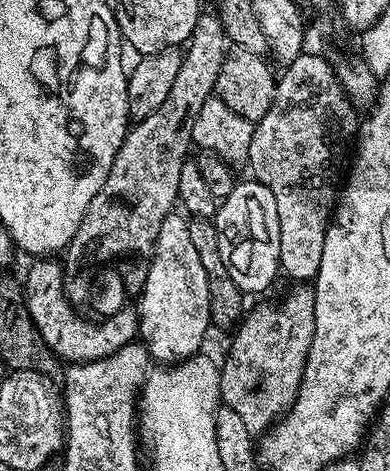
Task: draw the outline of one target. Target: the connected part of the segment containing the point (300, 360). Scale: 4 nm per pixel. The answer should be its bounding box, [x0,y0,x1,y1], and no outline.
[220,286,314,434]

